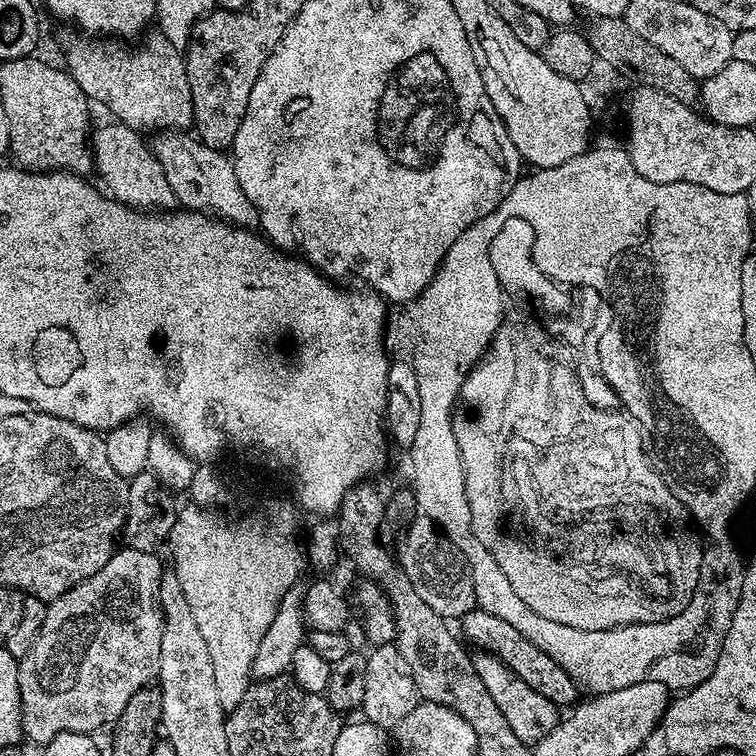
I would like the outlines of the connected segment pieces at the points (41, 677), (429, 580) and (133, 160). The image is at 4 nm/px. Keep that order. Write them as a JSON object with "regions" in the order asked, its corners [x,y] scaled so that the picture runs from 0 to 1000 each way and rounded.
{"regions":[[[[160,724],[149,729],[130,759],[63,799],[61,817],[56,817],[56,828],[40,860],[24,873],[26,960],[36,978],[38,974],[50,987],[60,987],[83,967],[127,971],[131,963],[142,964],[152,958],[167,929],[208,898],[217,827],[209,803],[214,761],[209,737],[200,730]]],[[[565,685],[546,688],[533,704],[534,710],[530,712],[529,721],[521,725],[521,734],[537,765],[542,765],[553,791],[558,791],[558,796],[563,796],[563,802],[587,816],[589,821],[607,821],[610,815],[630,803],[627,770],[619,753],[619,742]]],[[[157,161],[138,164],[132,171],[123,173],[119,180],[119,200],[124,213],[126,226],[132,226],[135,237],[143,242],[142,253],[160,270],[168,270],[176,278],[222,278],[233,270],[233,259],[225,251],[225,241],[220,241],[217,221],[201,202],[197,187],[189,185],[181,171]]]]}

